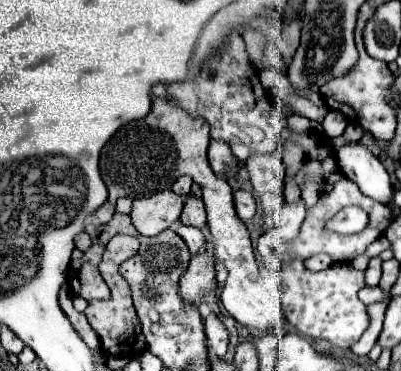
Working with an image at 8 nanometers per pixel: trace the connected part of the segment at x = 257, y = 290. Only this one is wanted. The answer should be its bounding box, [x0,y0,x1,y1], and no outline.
[95,95,285,333]

